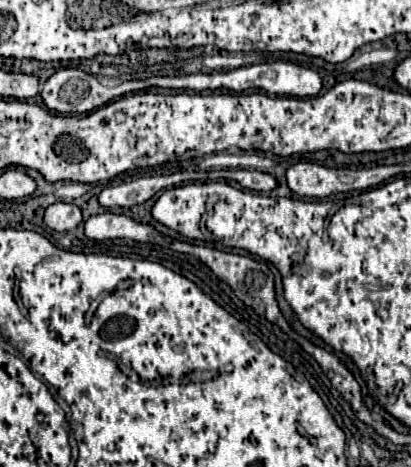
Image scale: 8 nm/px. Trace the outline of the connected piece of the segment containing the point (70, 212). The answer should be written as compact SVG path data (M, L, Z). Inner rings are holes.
M57 202L45 210L43 222L57 232L69 232L81 222L81 210L75 204Z

